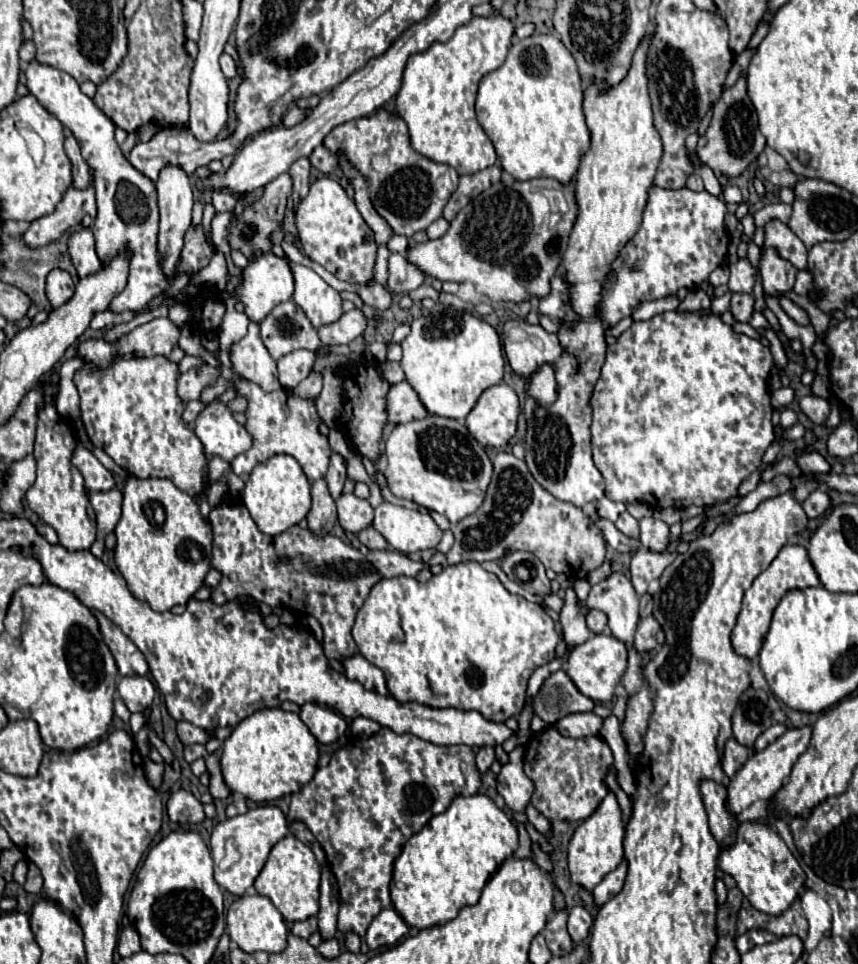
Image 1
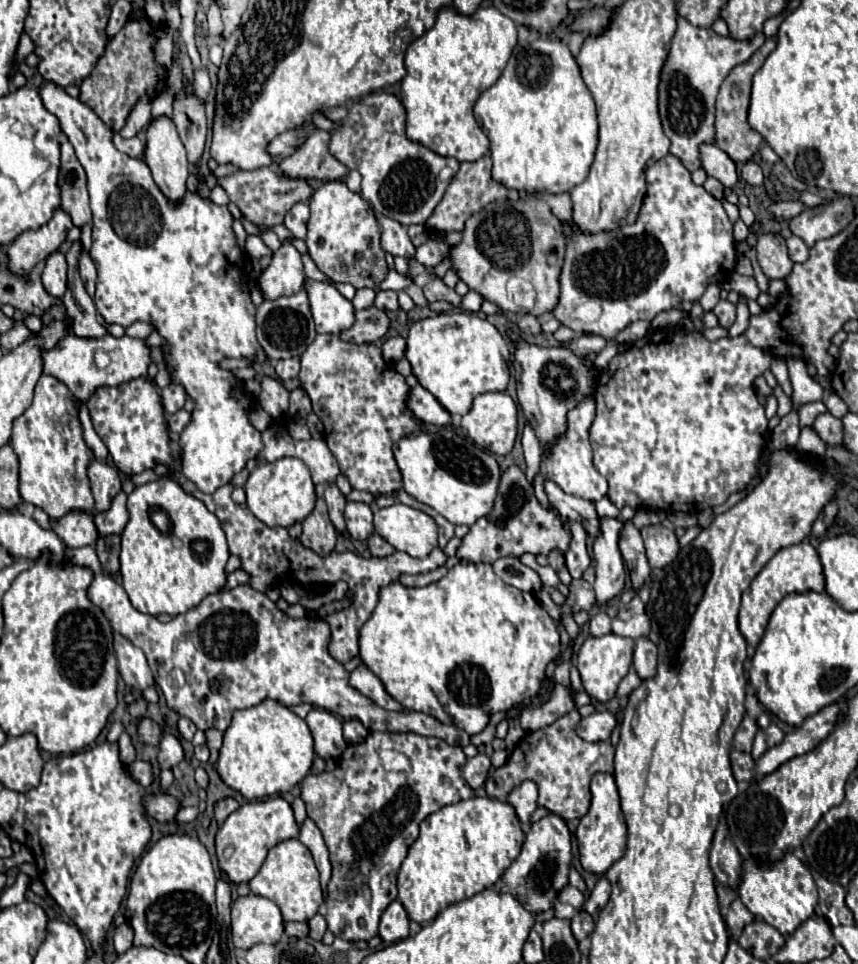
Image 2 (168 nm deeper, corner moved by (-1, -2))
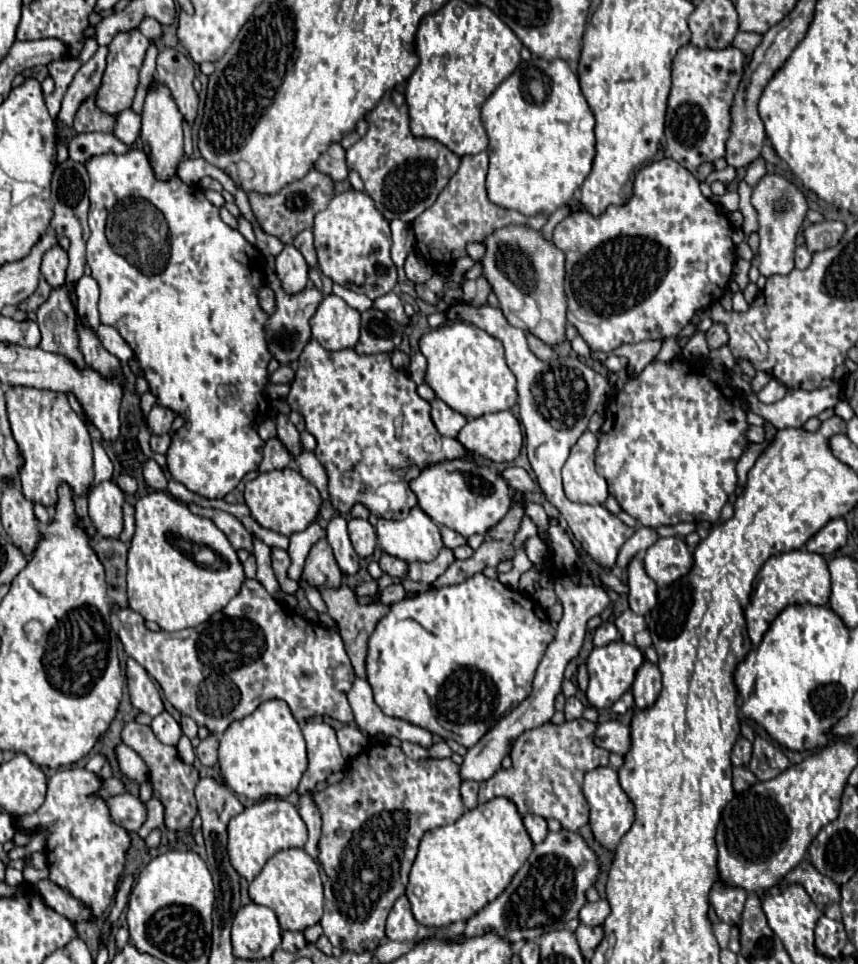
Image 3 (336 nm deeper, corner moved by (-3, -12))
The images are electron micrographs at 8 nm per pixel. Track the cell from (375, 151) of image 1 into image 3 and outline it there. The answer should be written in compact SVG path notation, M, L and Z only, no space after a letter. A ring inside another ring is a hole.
M388 90L378 106L366 116L366 122L366 136L346 150L348 168L360 174L366 194L374 200L376 208L384 214L386 220L400 218L402 222L410 224L416 216L434 204L438 194L448 184L450 174L456 170L454 164L460 164L460 158L434 138L412 136L408 106L404 94L398 90Z

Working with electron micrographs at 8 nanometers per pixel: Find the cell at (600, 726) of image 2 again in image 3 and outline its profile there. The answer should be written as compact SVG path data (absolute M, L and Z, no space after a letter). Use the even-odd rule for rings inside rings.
M608 720L598 726L594 740L598 746L606 748L608 752L624 756L630 750L630 728L618 720Z

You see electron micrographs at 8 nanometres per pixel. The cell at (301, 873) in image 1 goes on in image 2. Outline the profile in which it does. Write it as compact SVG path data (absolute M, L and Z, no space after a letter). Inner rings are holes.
M298 838L284 840L268 852L260 872L250 880L250 890L256 896L276 902L282 910L284 922L308 922L314 914L318 914L318 908L324 902L312 854Z

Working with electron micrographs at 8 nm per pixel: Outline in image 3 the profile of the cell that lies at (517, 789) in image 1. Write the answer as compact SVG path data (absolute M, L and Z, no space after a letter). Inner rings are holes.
M526 814L526 816L524 816L524 826L526 826L526 830L528 830L528 834L530 834L530 838L532 838L534 844L540 844L540 842L546 838L546 834L548 834L546 820L540 818L540 816Z

